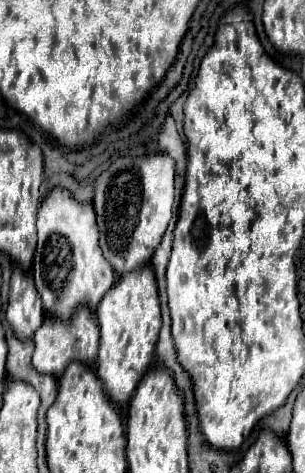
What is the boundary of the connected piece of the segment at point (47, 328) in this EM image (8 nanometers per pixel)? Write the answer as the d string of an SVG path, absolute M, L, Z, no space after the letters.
M86 307L78 309L74 313L72 321L68 321L68 323L46 317L46 321L36 331L36 337L34 337L34 343L36 343L34 357L32 357L34 369L38 373L60 377L72 361L86 361L86 365L92 365L96 361L96 353L98 353L98 343L100 343L98 339L100 339L100 335L98 335L96 315L92 315Z

